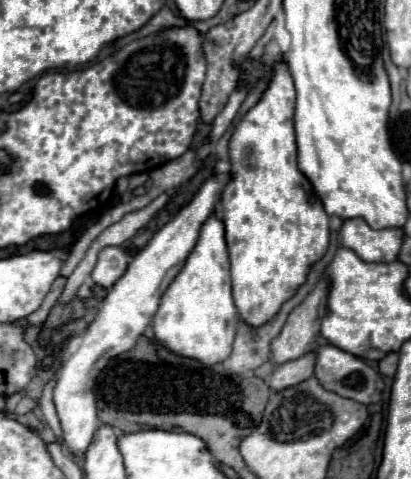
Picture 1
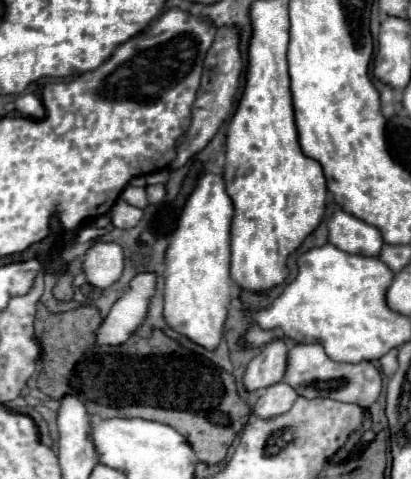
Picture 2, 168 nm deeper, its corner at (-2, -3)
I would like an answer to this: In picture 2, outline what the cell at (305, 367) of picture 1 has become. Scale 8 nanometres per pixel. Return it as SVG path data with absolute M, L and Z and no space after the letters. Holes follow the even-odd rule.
M280 381L278 385L270 385L262 391L260 399L256 401L254 417L270 419L280 413L286 413L296 399L298 399L298 393L294 393L294 389L286 385L286 381Z

